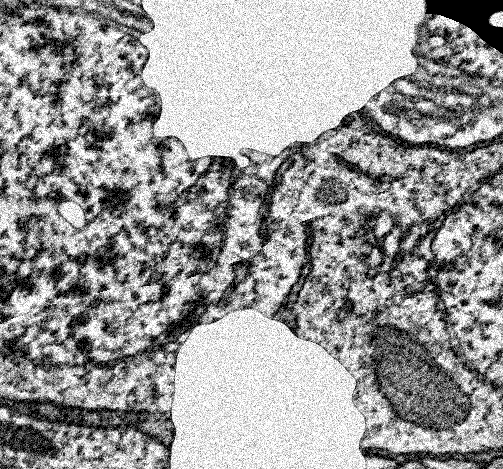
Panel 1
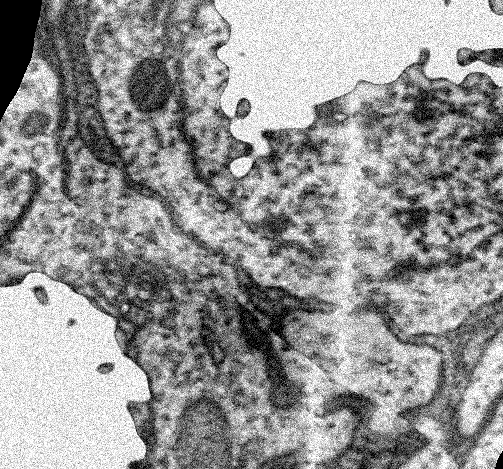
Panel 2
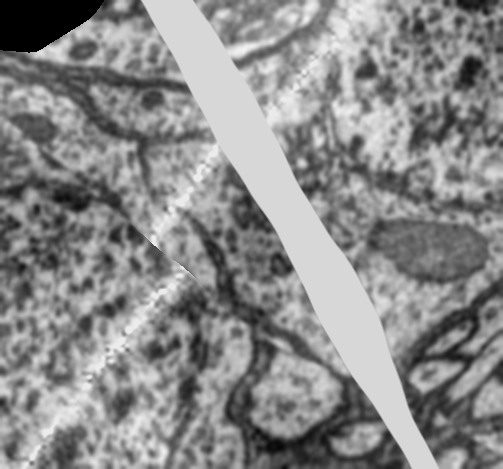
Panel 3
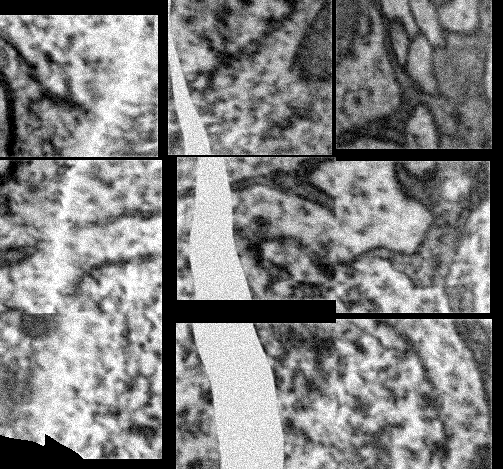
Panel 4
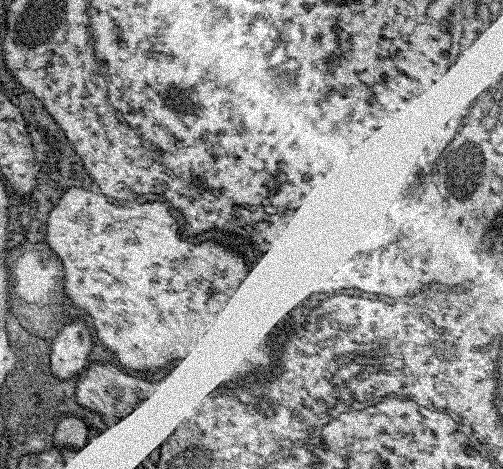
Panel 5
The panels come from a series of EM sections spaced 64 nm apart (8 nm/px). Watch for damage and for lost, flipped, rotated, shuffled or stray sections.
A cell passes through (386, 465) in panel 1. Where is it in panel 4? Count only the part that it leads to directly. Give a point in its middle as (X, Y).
(401, 47)

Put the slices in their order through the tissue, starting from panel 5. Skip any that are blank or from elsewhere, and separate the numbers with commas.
5, 2, 4, 3, 1

